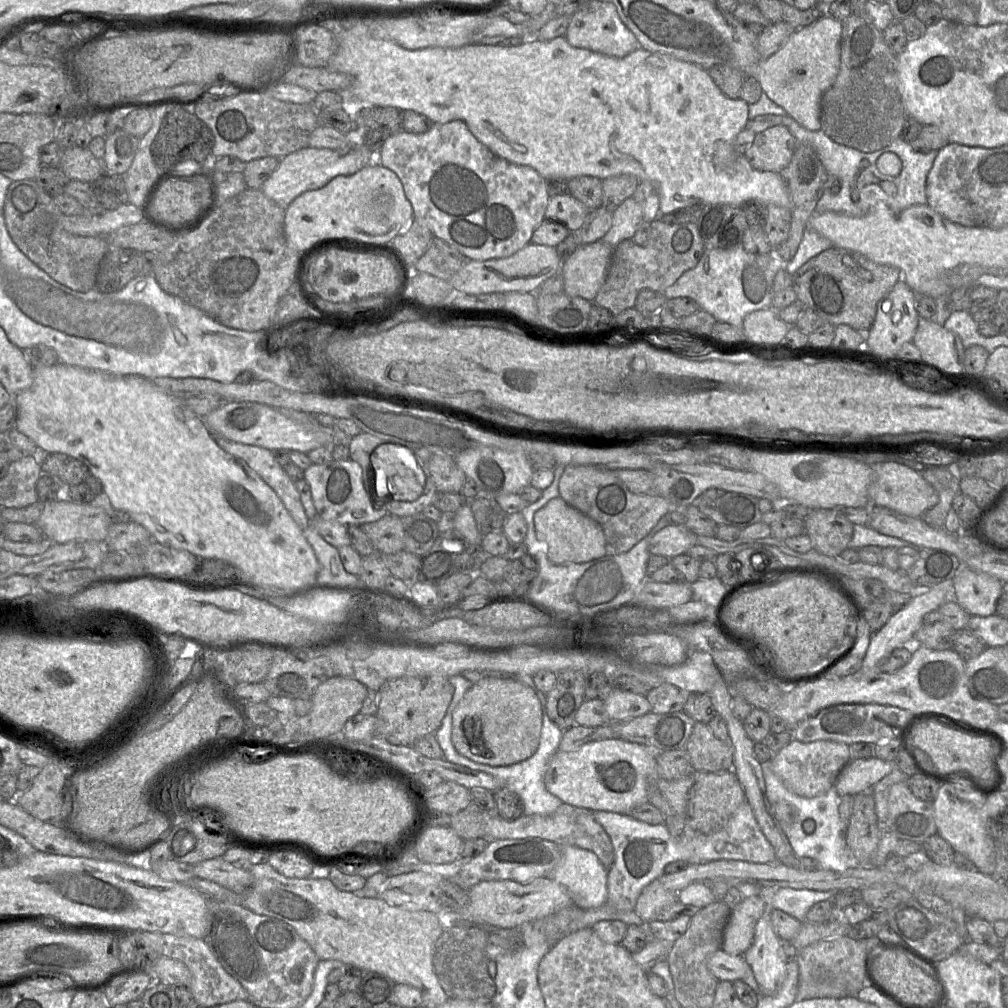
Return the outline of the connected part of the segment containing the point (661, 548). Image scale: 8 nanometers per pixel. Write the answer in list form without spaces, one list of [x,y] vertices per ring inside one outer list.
[[[667,525],[652,538],[649,554],[672,559],[675,556],[688,553],[697,544],[697,537],[686,525]]]

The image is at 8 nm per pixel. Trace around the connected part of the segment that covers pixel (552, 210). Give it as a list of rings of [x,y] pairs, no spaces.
[[[570,193],[549,199],[545,219],[564,225],[570,232],[582,227],[590,210]]]

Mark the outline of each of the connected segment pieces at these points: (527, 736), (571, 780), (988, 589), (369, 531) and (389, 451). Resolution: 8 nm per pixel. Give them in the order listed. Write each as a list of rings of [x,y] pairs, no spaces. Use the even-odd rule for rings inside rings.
[[[484,676],[472,684],[453,710],[451,739],[458,753],[474,762],[488,766],[510,766],[535,754],[540,743],[542,722],[542,707],[534,690],[518,678]]]
[[[619,739],[591,741],[574,751],[558,752],[550,759],[544,774],[546,789],[563,803],[590,811],[608,811],[619,814],[648,803],[647,785],[652,777],[660,779],[657,772],[656,752],[648,746]]]
[[[961,562],[953,580],[954,601],[971,616],[991,616],[996,613],[1003,583],[997,578],[975,571]]]
[[[388,513],[383,518],[362,524],[361,530],[381,555],[404,550],[404,528],[400,517]]]
[[[384,442],[371,453],[370,462],[374,469],[376,489],[381,496],[389,495],[397,501],[415,501],[422,495],[426,478],[423,470],[417,465],[410,448]]]

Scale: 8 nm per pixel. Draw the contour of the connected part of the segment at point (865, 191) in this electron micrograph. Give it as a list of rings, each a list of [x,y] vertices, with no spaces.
[[[785,117],[784,123],[797,144],[808,144],[817,152],[828,175],[825,191],[819,197],[814,212],[861,217],[870,213],[878,202],[884,202],[892,211],[927,204],[927,176],[938,151],[916,152],[908,142],[898,137],[883,149],[866,153],[835,143],[821,129],[810,131],[788,117]]]

